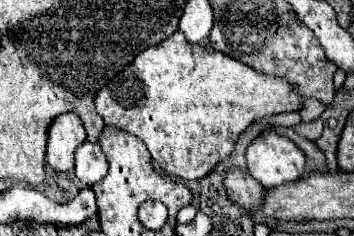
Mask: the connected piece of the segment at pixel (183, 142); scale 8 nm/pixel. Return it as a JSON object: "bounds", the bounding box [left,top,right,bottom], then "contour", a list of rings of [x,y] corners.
{"bounds":[95,30,301,180],"contour":[[[177,30],[163,44],[151,46],[141,52],[115,80],[105,84],[95,96],[95,110],[103,118],[105,126],[119,128],[143,140],[153,160],[171,176],[183,180],[201,180],[221,160],[225,160],[239,138],[239,134],[255,120],[279,114],[295,112],[301,108],[301,100],[291,86],[271,74],[257,72],[223,52],[215,52],[209,42],[191,44]]]}

